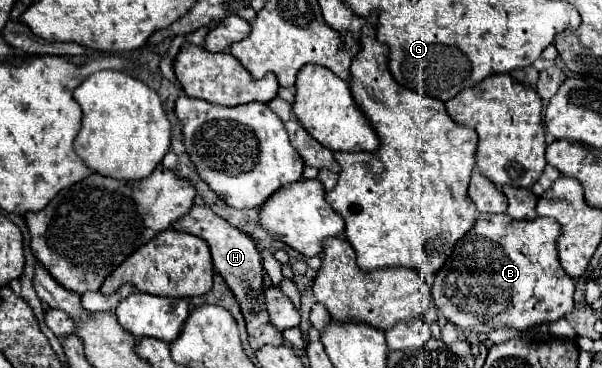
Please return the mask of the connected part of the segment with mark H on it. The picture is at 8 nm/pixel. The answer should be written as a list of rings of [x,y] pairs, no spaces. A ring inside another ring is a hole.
[[[192,206],[192,212],[182,216],[180,220],[176,220],[172,228],[180,230],[180,232],[194,234],[194,236],[200,236],[202,240],[208,242],[210,252],[212,252],[212,260],[214,260],[214,268],[226,280],[228,288],[236,296],[236,300],[240,304],[240,310],[244,314],[250,348],[258,350],[266,344],[280,346],[284,342],[284,338],[282,338],[282,332],[278,328],[274,328],[274,324],[270,322],[270,314],[266,310],[266,300],[264,300],[266,286],[264,286],[264,280],[262,280],[262,276],[264,276],[262,258],[260,258],[254,242],[250,240],[250,236],[246,236],[238,228],[230,226],[224,218],[214,214],[208,206]]]

